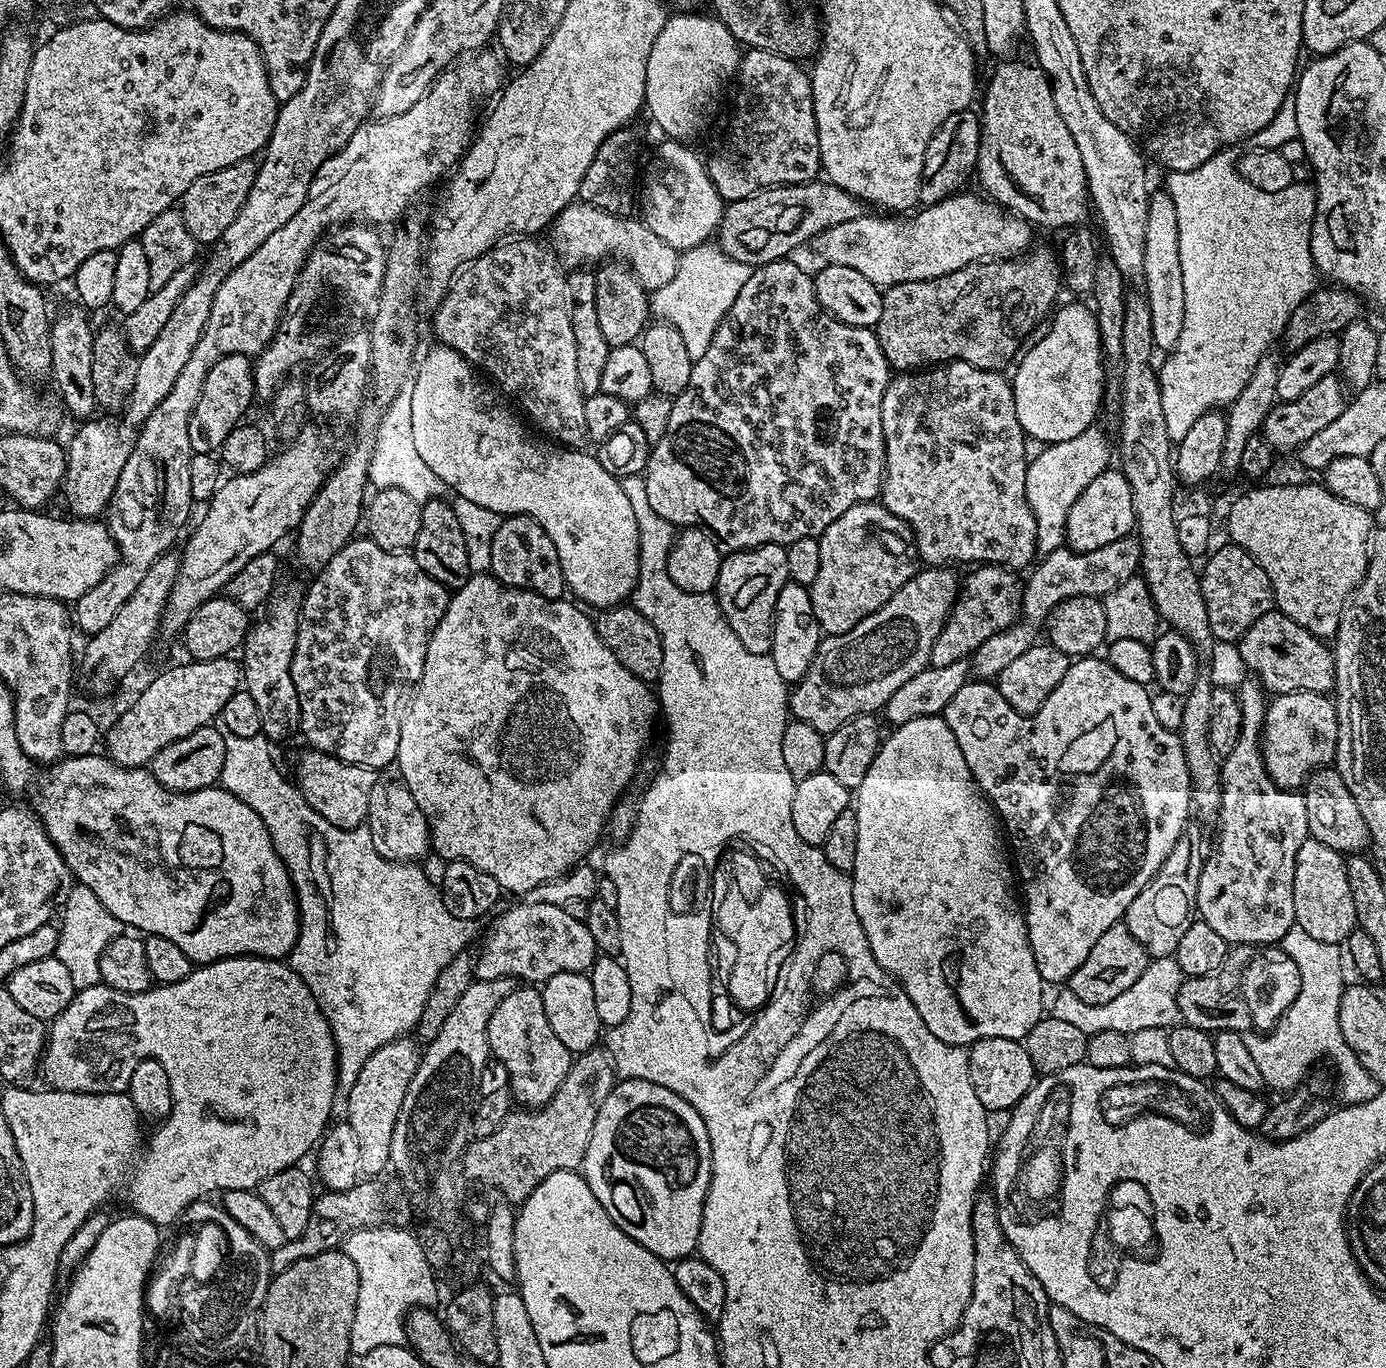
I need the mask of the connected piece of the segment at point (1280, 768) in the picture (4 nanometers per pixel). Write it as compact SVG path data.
M1291 692L1285 696L1276 696L1269 703L1264 715L1264 730L1260 737L1260 752L1264 756L1264 765L1268 777L1279 788L1296 790L1307 781L1308 777L1316 771L1331 765L1336 758L1338 746L1338 714L1335 703L1322 692Z

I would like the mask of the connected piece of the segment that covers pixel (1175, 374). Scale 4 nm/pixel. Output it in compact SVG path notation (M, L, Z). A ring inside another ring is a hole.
M1221 150L1214 154L1198 170L1186 170L1185 172L1168 172L1168 187L1166 192L1172 197L1174 209L1177 211L1178 222L1178 255L1181 259L1183 289L1185 290L1185 318L1183 319L1182 334L1178 338L1176 347L1167 353L1168 361L1158 368L1160 377L1160 394L1162 396L1162 410L1166 414L1166 430L1172 441L1178 442L1186 438L1190 426L1202 418L1202 414L1220 410L1234 402L1238 394L1242 394L1242 386L1250 382L1250 374L1254 374L1254 366L1269 351L1268 346L1272 339L1277 339L1278 334L1283 333L1284 323L1290 318L1290 314L1302 301L1307 298L1317 287L1318 273L1316 263L1310 250L1310 238L1312 237L1312 223L1316 213L1316 190L1311 183L1300 184L1293 182L1289 188L1281 192L1267 192L1258 190L1258 186L1250 186L1248 180L1240 176L1240 169L1234 163L1233 153L1228 150Z

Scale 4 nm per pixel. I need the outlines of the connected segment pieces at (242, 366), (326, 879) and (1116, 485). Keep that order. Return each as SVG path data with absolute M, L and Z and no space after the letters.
M230 354L220 356L214 366L206 374L206 380L202 382L202 394L198 397L198 406L194 406L194 412L188 419L188 429L190 430L190 446L193 453L215 453L226 442L226 434L234 430L245 419L248 406L254 397L256 379L254 377L254 364L251 359L242 354Z
M224 724L219 725L219 730L224 735L226 742L226 762L222 762L222 774L219 783L230 794L242 798L242 802L246 802L246 806L250 806L250 810L254 810L254 814L258 814L258 818L262 818L262 822L272 839L272 844L276 848L276 853L288 868L288 873L292 875L292 884L296 887L300 905L300 933L286 960L298 974L298 978L302 978L302 982L306 982L310 994L314 994L314 998L332 1031L332 1037L336 1043L336 1097L332 1103L332 1116L344 1118L348 1115L350 1090L354 1090L354 1082L358 1082L358 1074L362 1074L362 1066L366 1066L366 1058L370 1058L370 1054L374 1054L374 1050L386 1046L388 1042L396 1040L399 1036L409 1035L415 1029L418 1018L422 1018L426 998L430 998L430 990L434 990L434 982L438 982L438 976L442 974L442 970L446 970L446 966L451 960L469 947L468 942L477 939L476 927L478 924L474 920L458 918L454 914L450 914L450 910L446 910L439 887L420 869L419 863L382 858L382 854L378 854L378 850L374 850L374 838L367 826L339 828L330 822L326 822L326 818L322 818L322 814L318 814L308 805L306 798L300 793L299 787L291 779L288 781L276 769L276 764L272 761L272 752L268 749L270 741L267 736L261 734L254 738L241 738L239 734L233 734Z
M1109 470L1098 474L1078 499L1070 506L1070 518L1066 518L1067 547L1073 552L1089 552L1102 550L1102 546L1110 546L1110 542L1131 537L1136 526L1136 511L1134 510L1134 494L1130 494L1130 482L1123 472Z

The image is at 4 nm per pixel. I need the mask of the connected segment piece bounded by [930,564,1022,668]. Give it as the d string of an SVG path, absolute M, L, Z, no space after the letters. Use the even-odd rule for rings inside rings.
M986 564L971 569L968 577L963 577L962 587L956 597L956 605L948 620L942 626L932 647L931 667L950 666L950 662L968 660L986 638L1011 628L1020 614L1022 580L1015 571L1002 568L998 564Z

